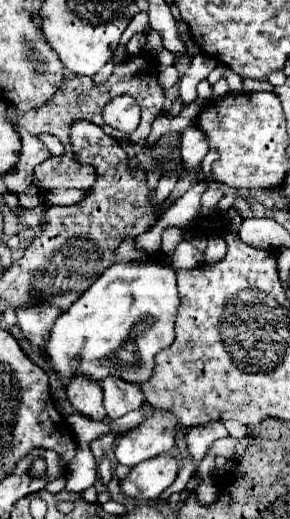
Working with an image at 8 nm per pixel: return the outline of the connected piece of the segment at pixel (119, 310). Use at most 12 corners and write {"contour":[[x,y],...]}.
{"contour":[[159,260],[113,264],[45,346],[73,374],[145,382],[181,300]]}

